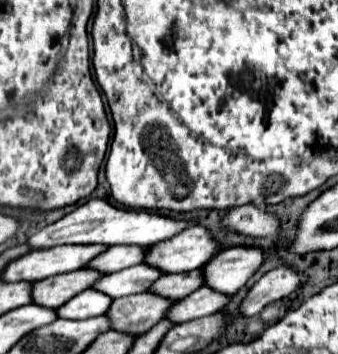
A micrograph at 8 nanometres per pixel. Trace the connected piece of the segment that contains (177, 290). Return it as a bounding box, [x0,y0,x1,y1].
[149,269,203,299]

